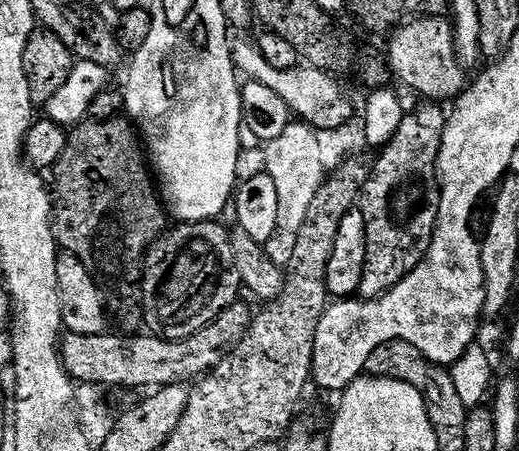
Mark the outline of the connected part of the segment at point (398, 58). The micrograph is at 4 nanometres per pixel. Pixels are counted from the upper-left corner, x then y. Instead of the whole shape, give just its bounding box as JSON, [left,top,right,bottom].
[387,17,467,101]

